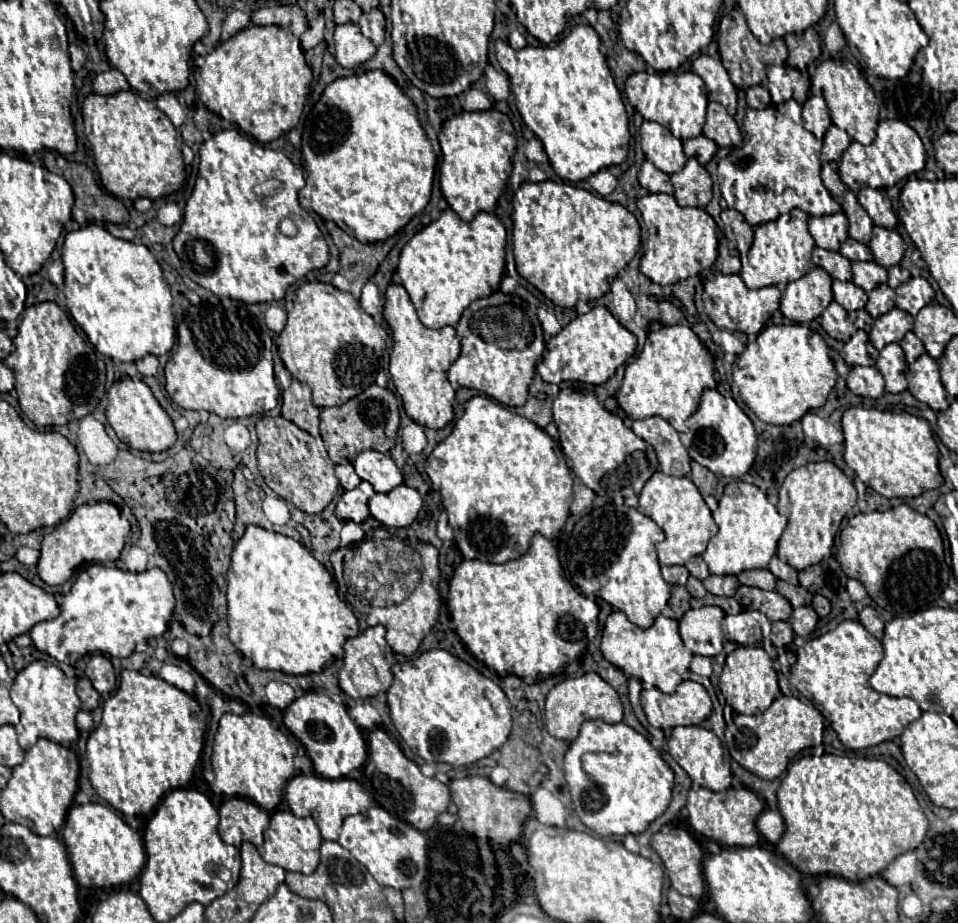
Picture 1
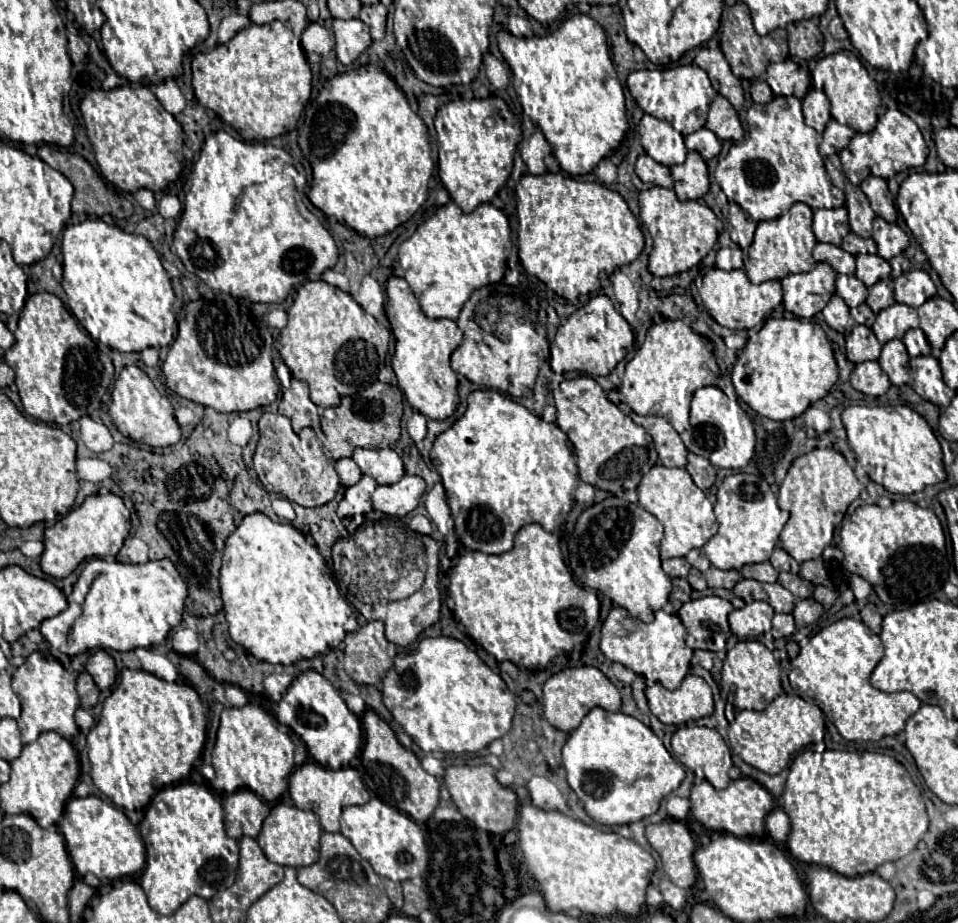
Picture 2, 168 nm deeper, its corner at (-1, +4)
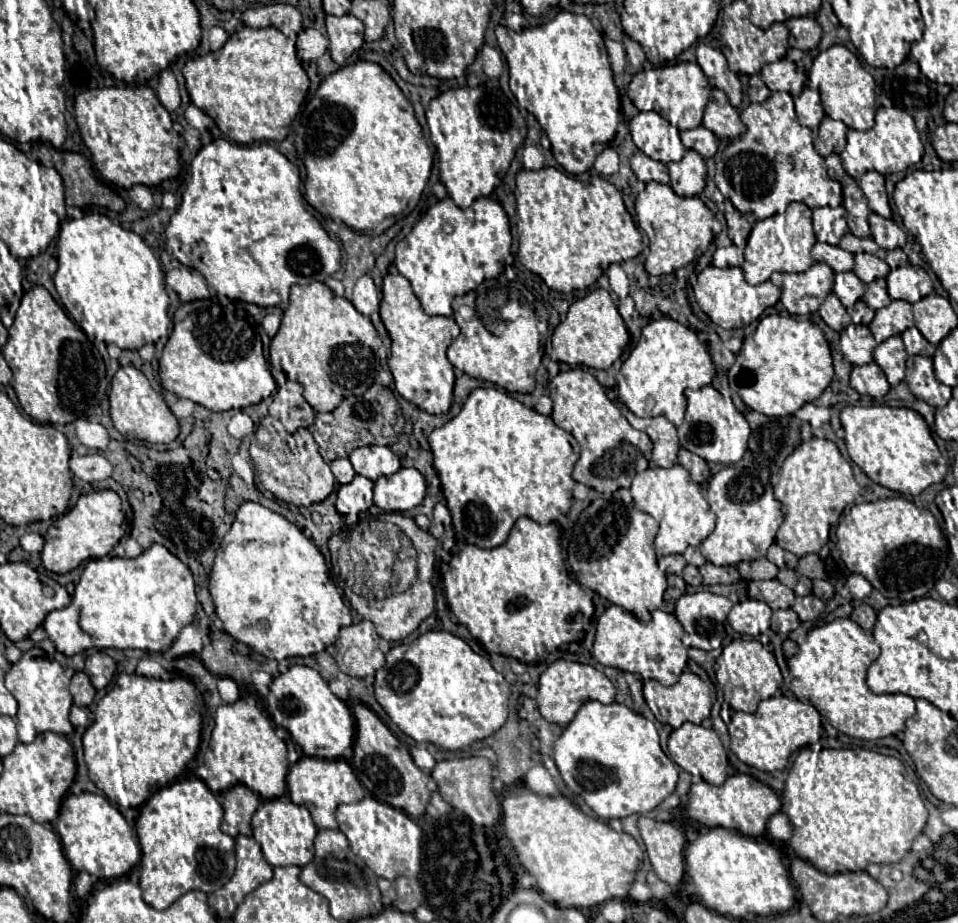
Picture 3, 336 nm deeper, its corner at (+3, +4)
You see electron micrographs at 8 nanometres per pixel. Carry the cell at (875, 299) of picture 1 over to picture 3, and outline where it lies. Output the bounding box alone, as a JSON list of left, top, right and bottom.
[863,279,891,309]

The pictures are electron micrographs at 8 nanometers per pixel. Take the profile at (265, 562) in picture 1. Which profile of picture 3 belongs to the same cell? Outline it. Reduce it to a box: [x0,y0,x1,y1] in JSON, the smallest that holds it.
[209,501,351,661]

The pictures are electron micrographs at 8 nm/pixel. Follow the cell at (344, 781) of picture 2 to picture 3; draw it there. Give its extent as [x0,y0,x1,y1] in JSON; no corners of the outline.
[287,757,363,829]

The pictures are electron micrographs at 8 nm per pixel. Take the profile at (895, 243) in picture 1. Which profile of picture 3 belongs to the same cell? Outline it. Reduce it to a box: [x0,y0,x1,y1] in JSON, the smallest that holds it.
[869,213,907,251]

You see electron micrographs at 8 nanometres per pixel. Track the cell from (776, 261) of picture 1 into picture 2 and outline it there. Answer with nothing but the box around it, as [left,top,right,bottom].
[743,203,817,283]

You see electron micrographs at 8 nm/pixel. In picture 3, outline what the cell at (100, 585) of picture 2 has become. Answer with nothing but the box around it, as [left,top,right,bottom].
[43,543,197,655]

